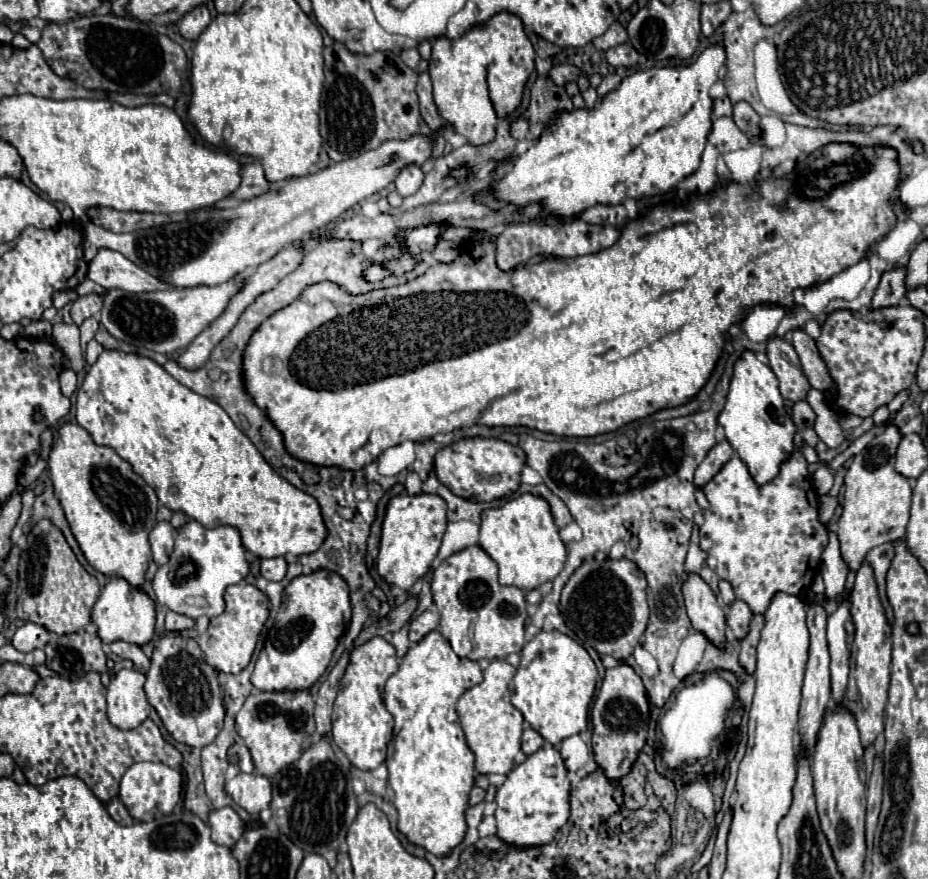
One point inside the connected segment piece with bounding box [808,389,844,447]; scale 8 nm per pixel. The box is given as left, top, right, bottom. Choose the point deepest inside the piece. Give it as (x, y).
(827, 426)

